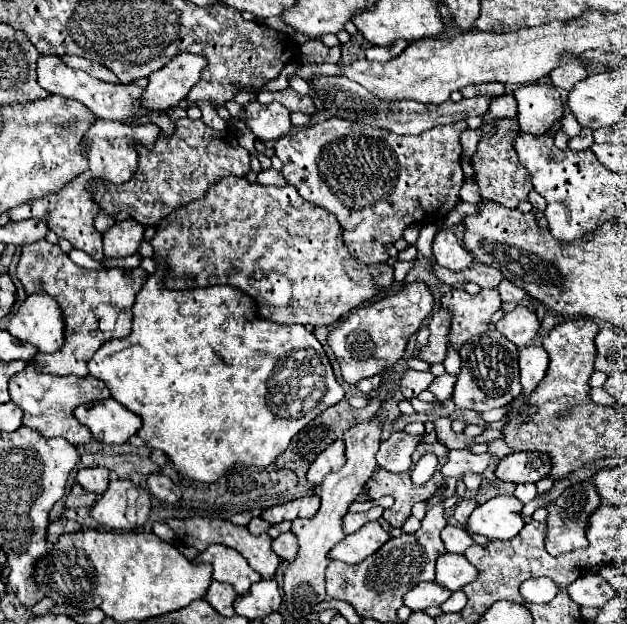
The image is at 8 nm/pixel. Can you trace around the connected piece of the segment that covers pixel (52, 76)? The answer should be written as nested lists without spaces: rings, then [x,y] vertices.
[[[42,56],[38,60],[38,82],[46,92],[60,94],[64,98],[74,98],[74,100],[86,104],[98,118],[106,118],[106,120],[140,120],[146,116],[160,116],[160,114],[166,114],[170,118],[174,114],[174,108],[152,110],[152,108],[142,106],[140,100],[142,100],[144,88],[138,88],[136,84],[100,82],[82,70],[70,70],[68,66],[62,66],[62,60],[58,56]]]

